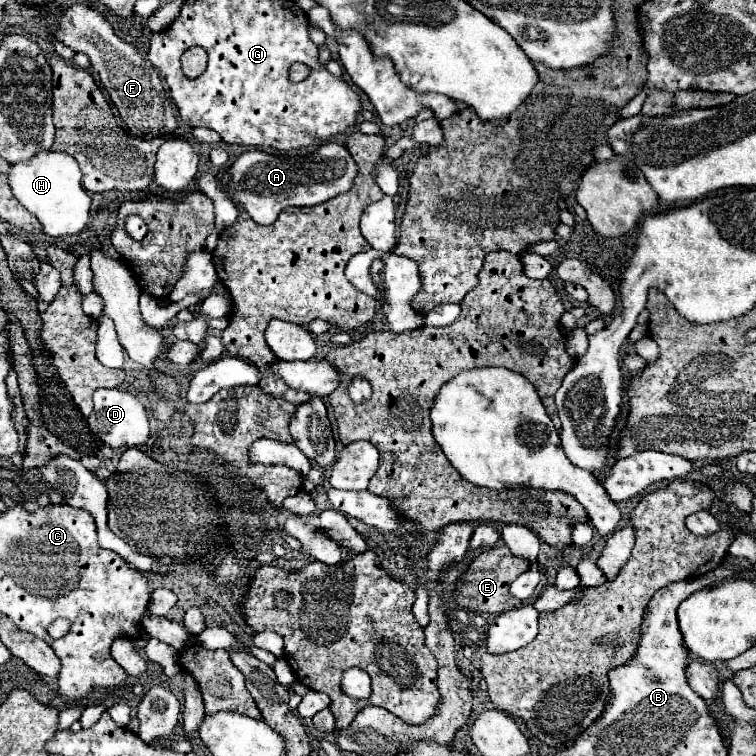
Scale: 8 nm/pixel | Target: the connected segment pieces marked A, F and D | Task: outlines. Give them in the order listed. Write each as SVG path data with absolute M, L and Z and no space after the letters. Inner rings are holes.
M330 142L304 156L274 156L262 150L248 150L226 172L230 174L230 182L222 184L222 190L234 206L246 212L256 224L272 224L290 206L316 206L344 194L352 186L358 166L342 144Z
M76 4L64 10L56 38L64 42L74 52L88 54L92 60L92 70L100 76L102 86L110 94L120 118L124 120L128 132L138 138L156 138L164 134L172 134L178 128L178 120L174 116L172 104L164 90L164 82L160 80L156 68L138 54L128 42L122 42L114 32L112 26L104 20L102 14L90 10L88 6Z
M98 388L94 392L94 410L88 416L90 430L108 446L112 448L130 448L130 446L140 446L148 440L148 414L146 408L140 404L140 400L122 390L122 388Z

